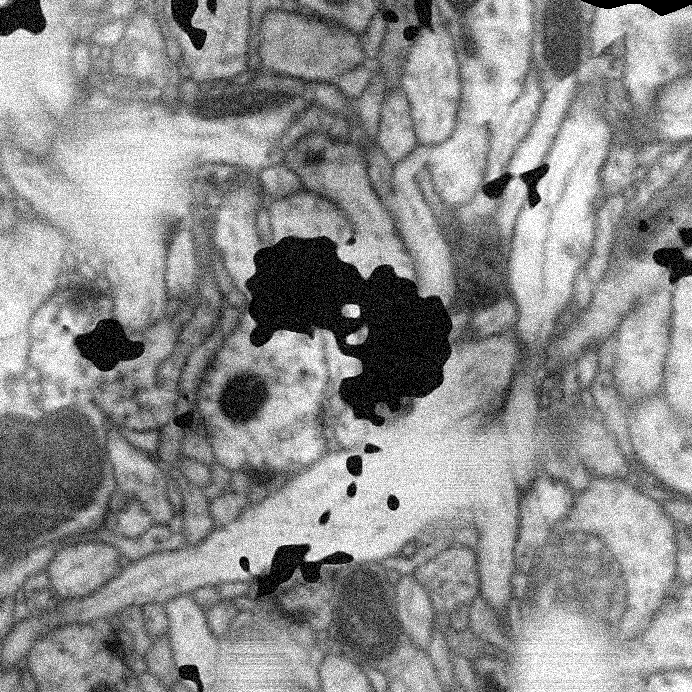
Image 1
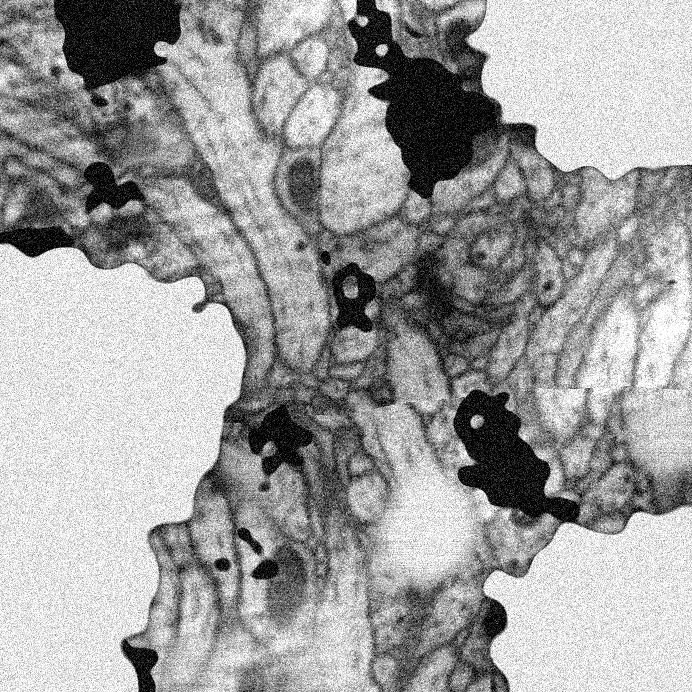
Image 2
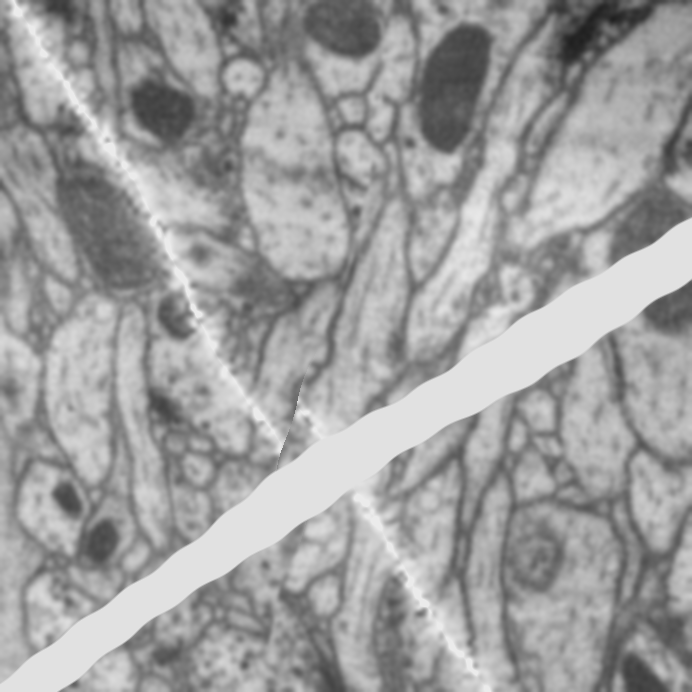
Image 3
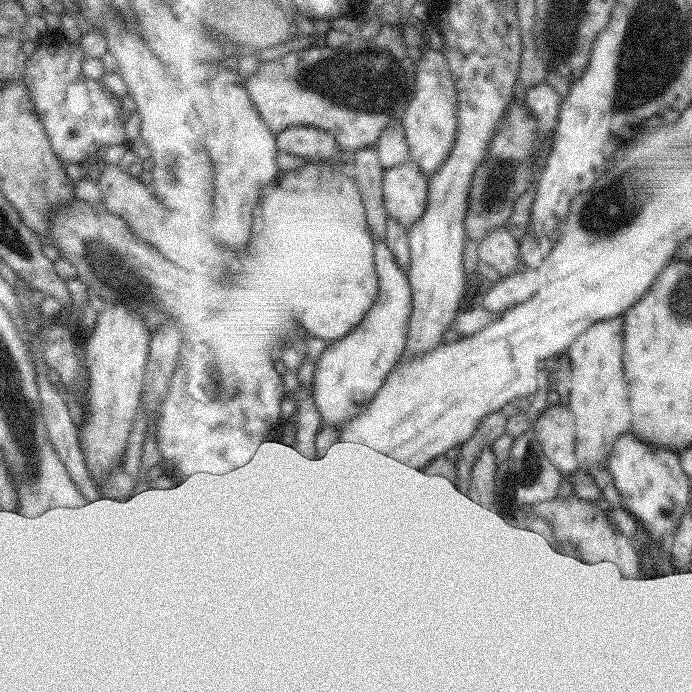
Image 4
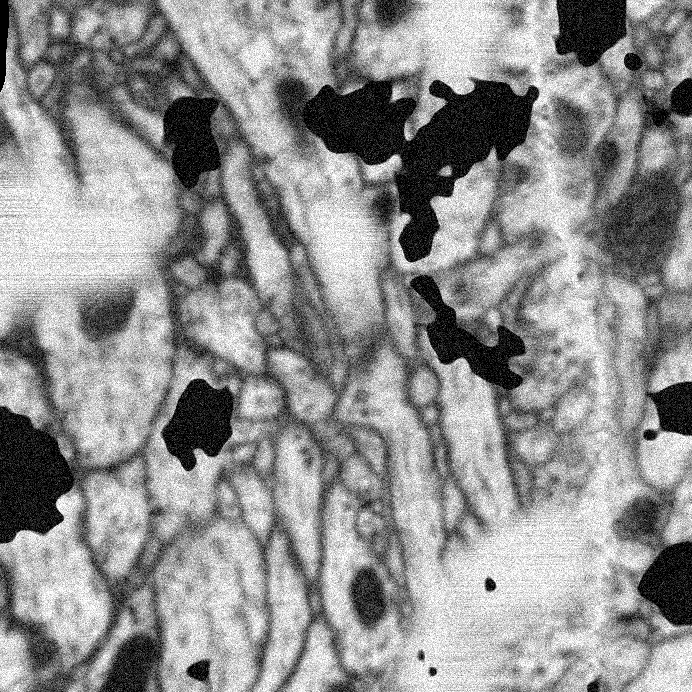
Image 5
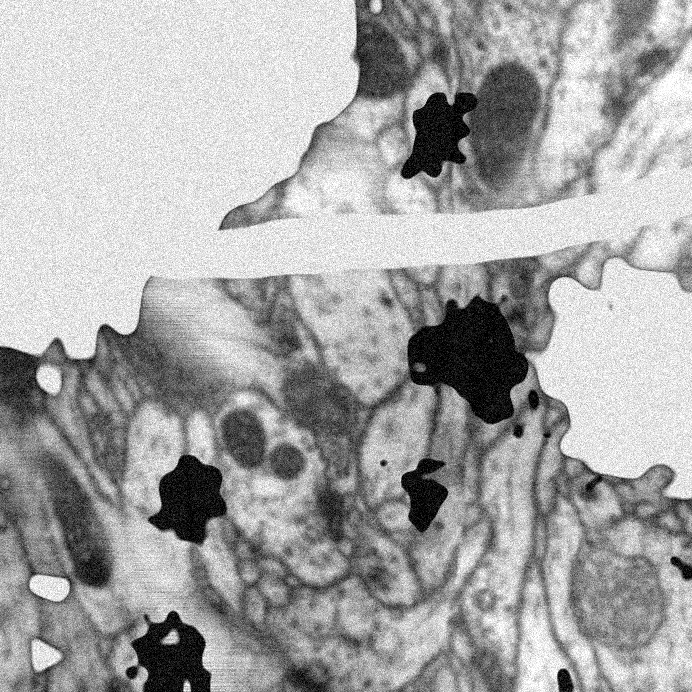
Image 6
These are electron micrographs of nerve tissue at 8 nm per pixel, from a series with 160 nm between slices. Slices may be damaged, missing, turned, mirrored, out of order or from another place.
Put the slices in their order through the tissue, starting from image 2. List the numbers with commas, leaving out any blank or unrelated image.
2, 5, 3, 6, 4, 1

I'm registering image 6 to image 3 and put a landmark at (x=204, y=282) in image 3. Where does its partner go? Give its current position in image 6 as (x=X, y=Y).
(x=282, y=409)

